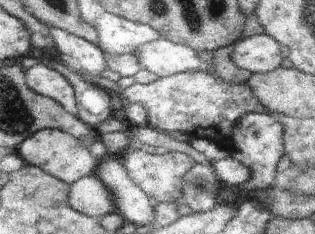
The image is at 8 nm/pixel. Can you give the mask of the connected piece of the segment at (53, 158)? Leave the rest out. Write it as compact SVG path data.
M40 129L32 135L32 140L28 144L20 143L20 148L16 148L16 153L24 163L36 165L53 177L59 178L68 184L75 183L76 180L92 175L99 168L99 162L90 155L89 148L82 143L78 137L58 129Z

